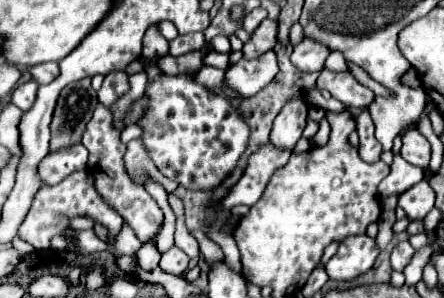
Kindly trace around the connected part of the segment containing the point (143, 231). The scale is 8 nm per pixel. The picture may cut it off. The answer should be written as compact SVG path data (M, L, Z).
M102 103L96 105L94 117L90 119L90 123L86 127L86 133L82 137L82 145L90 151L88 169L94 173L96 189L104 197L104 201L108 205L112 205L122 215L122 219L136 231L136 235L142 243L154 239L158 235L158 229L162 225L164 215L162 215L160 207L156 205L156 201L148 195L148 191L144 187L132 183L132 179L128 177L128 173L124 169L126 145L120 141L120 131L116 131L112 127L112 113L106 105L102 105Z

